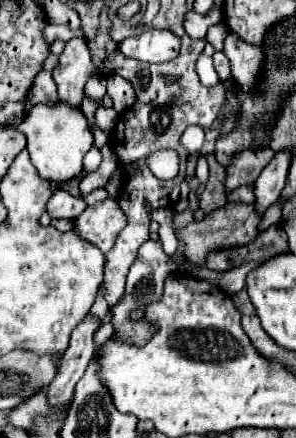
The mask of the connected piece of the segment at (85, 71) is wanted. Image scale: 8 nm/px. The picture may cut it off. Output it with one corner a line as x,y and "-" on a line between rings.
76,37
66,43
58,57
58,65
52,71
54,83
58,87
58,97
70,105
80,105
84,97
84,85
96,75
92,69
92,59
84,37

